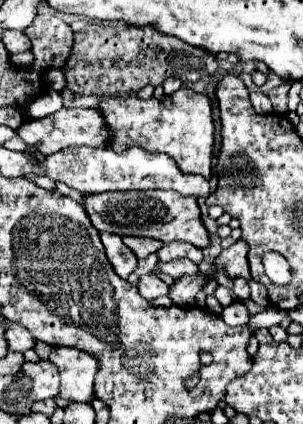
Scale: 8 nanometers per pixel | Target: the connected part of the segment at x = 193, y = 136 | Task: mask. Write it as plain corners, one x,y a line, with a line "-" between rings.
179,88
175,94
165,96
161,100
157,98
149,98
149,100
141,100
137,96
110,96
107,100
103,100
97,110
103,110
103,116
109,124
109,128
113,130
113,140
111,140
111,148
115,152
125,152
125,148
143,148
147,152
165,152
167,156
171,156
179,170
185,174
201,174
207,180
211,178
211,160
213,160
213,146
215,146
215,122
213,122
213,108
211,108
211,100
209,96
197,94
191,88

